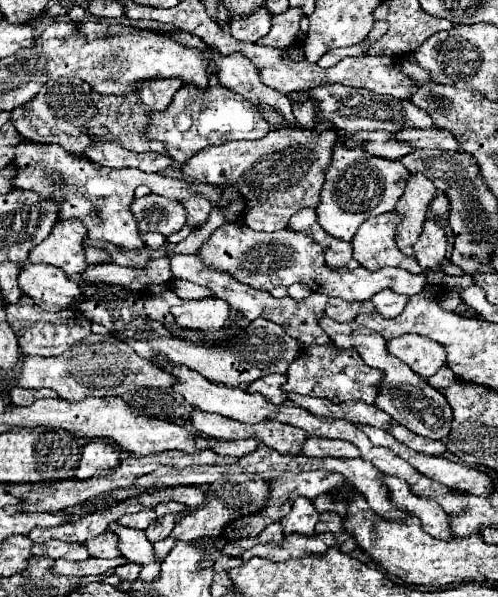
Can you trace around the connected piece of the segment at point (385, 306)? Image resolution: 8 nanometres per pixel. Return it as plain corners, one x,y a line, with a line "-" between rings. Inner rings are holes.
386,289
386,291
380,291
372,297
376,309
380,315
386,315
386,319
394,319
402,313
402,309
406,307
408,303
408,297
406,295
394,295
394,291

